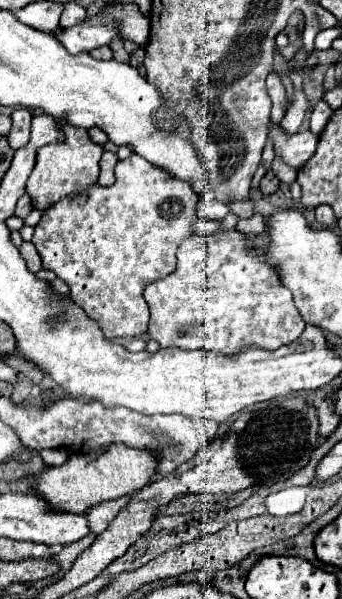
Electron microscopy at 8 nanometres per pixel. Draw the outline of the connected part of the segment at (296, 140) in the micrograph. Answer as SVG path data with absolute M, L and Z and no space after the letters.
M272 127L268 137L274 139L276 155L280 155L282 161L294 169L300 169L314 155L319 141L319 136L310 130L295 133L288 139L280 127Z

